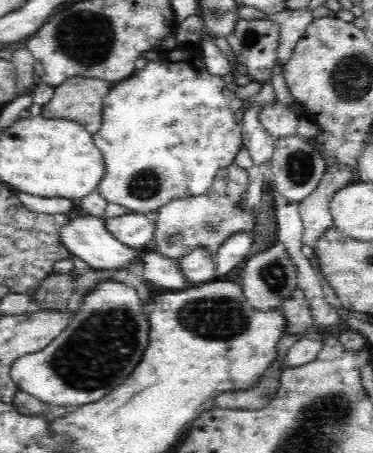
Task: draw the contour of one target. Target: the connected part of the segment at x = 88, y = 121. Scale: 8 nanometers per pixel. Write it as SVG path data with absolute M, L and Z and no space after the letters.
M70 77L55 87L53 97L42 106L46 118L65 118L80 123L88 132L100 130L104 97L112 86L95 78Z

